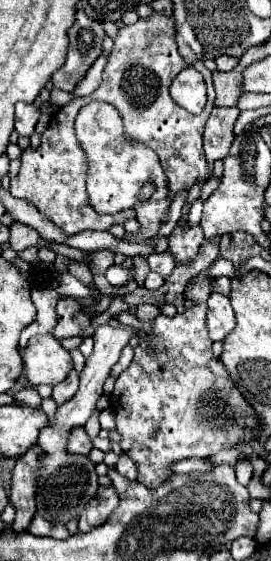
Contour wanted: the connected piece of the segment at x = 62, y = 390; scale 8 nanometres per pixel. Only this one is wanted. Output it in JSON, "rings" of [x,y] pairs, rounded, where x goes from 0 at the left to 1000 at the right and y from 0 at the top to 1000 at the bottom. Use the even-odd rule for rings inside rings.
{"rings":[[[277,658],[255,661],[247,676],[232,683],[218,683],[210,690],[196,690],[196,711],[210,722],[225,718],[247,718],[277,701],[284,701],[284,690],[292,690],[292,665]]]}

